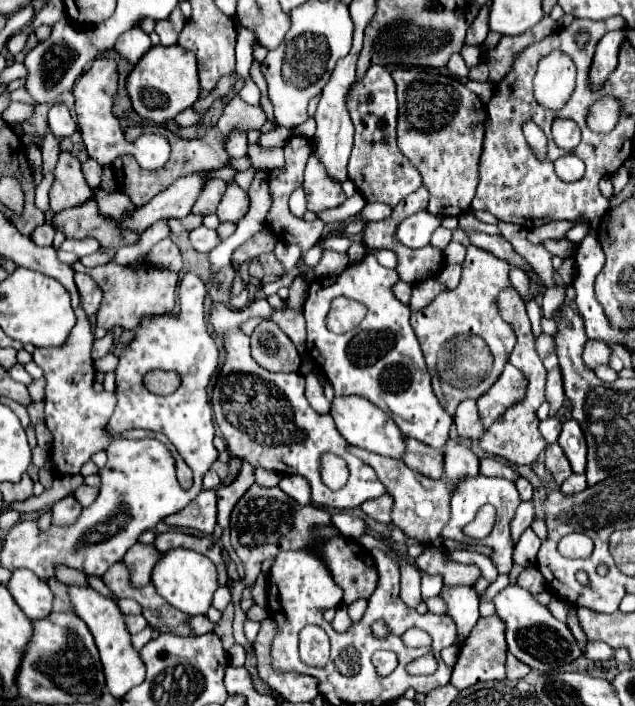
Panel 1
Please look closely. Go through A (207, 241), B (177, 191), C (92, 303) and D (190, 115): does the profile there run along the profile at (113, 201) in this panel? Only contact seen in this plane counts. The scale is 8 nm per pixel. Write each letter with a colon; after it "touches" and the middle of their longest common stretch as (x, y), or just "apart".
A: apart
B: touches (128, 215)
C: apart
D: apart

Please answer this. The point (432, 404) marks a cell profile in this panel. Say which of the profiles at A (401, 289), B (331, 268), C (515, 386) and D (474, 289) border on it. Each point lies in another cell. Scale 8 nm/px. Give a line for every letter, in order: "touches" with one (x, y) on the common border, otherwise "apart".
A: touches (395, 296)
B: touches (342, 271)
C: apart
D: touches (426, 366)

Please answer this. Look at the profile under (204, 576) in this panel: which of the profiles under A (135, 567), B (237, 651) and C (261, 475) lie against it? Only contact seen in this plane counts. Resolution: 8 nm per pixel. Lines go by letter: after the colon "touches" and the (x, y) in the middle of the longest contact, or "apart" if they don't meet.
A: touches (153, 566)
B: apart
C: apart

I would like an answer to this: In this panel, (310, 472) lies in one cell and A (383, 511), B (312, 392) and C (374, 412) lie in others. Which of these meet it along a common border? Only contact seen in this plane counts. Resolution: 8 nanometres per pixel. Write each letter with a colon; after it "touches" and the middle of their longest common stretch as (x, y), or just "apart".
A: touches (370, 499)
B: touches (307, 398)
C: touches (338, 431)

